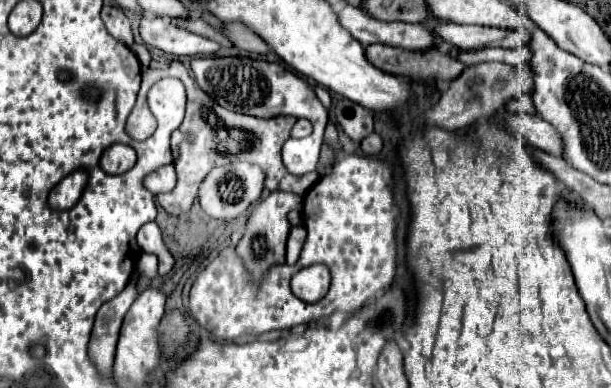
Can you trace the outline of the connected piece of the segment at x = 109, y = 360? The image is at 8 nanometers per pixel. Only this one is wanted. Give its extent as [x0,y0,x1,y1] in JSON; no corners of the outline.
[89,282,137,372]

